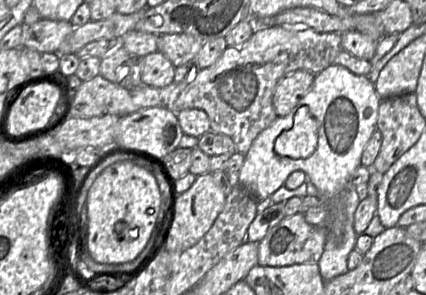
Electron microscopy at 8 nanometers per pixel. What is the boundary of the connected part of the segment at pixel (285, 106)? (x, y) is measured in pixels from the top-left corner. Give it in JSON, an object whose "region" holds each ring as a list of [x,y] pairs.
{"region":[[[296,70],[282,77],[273,92],[272,105],[278,117],[288,115],[312,87],[315,74]]]}

